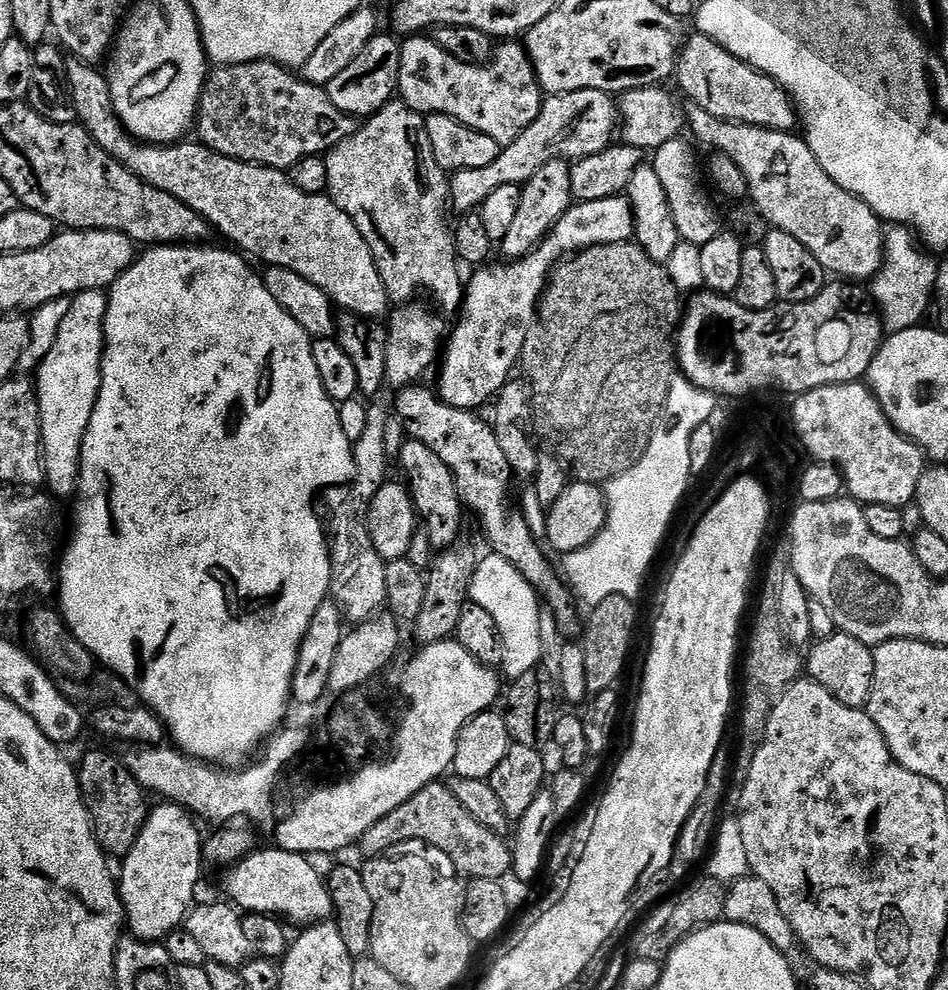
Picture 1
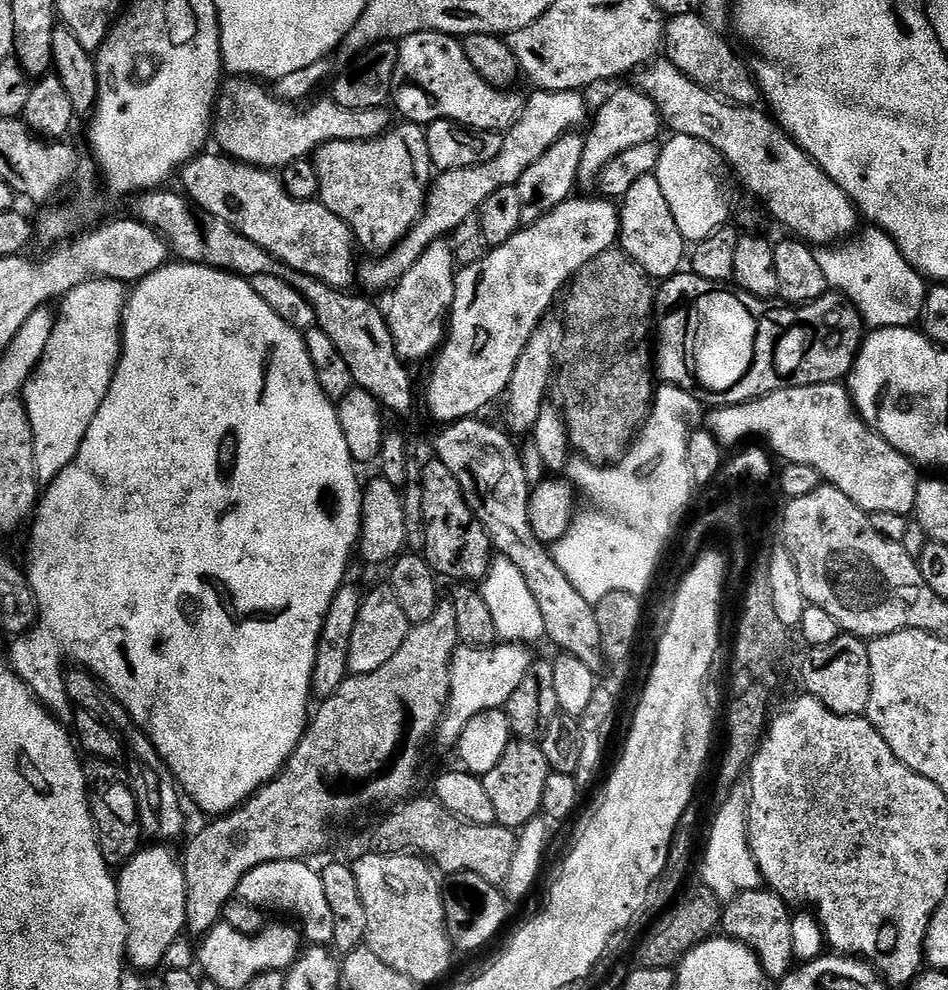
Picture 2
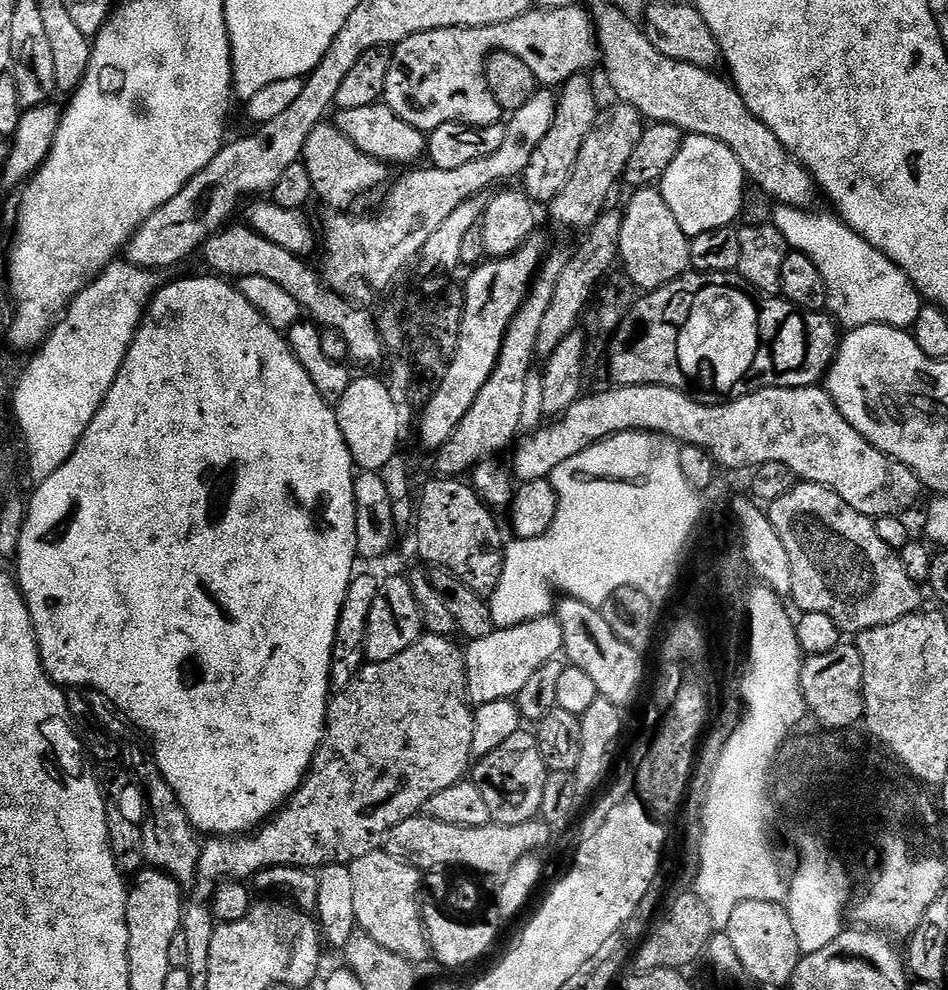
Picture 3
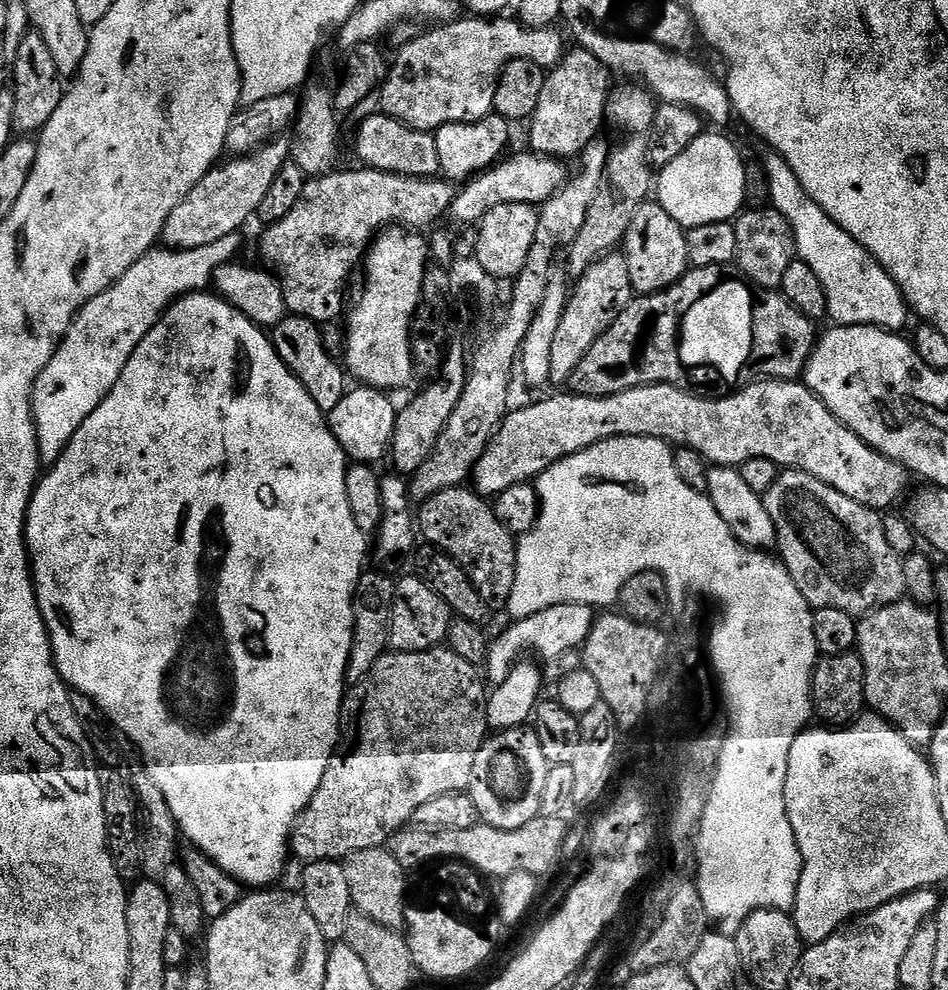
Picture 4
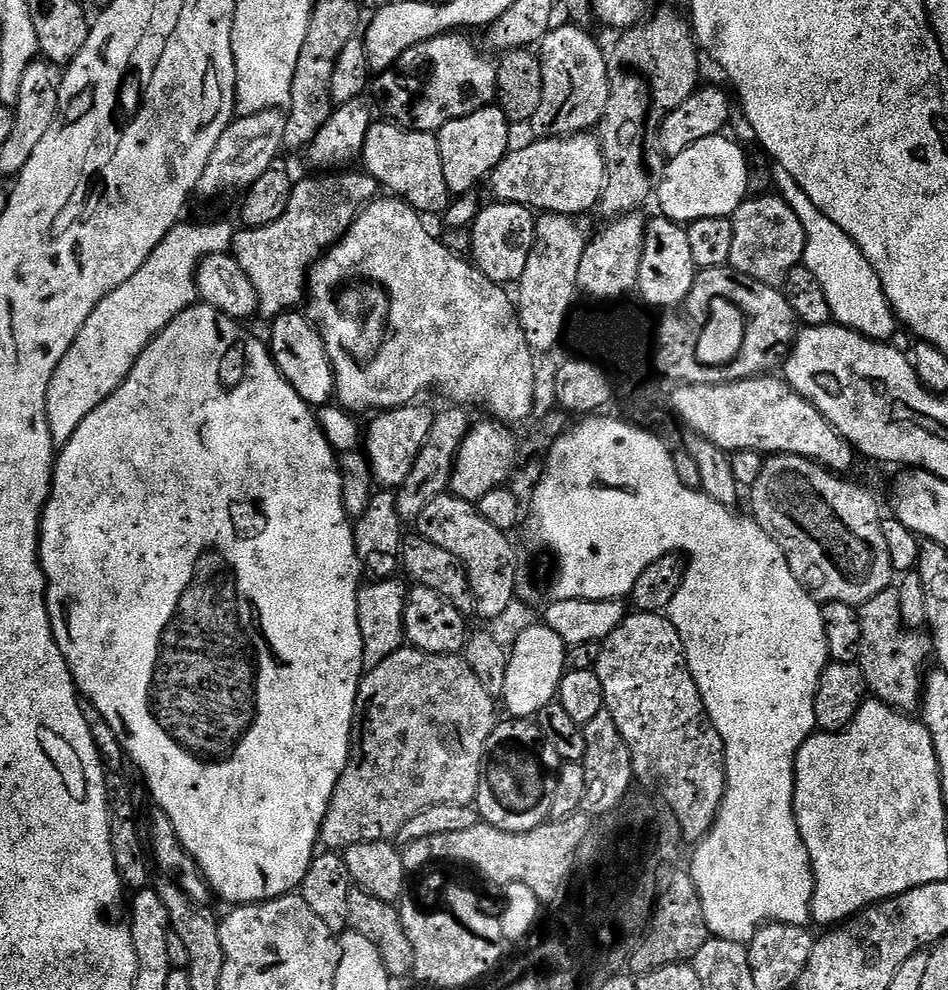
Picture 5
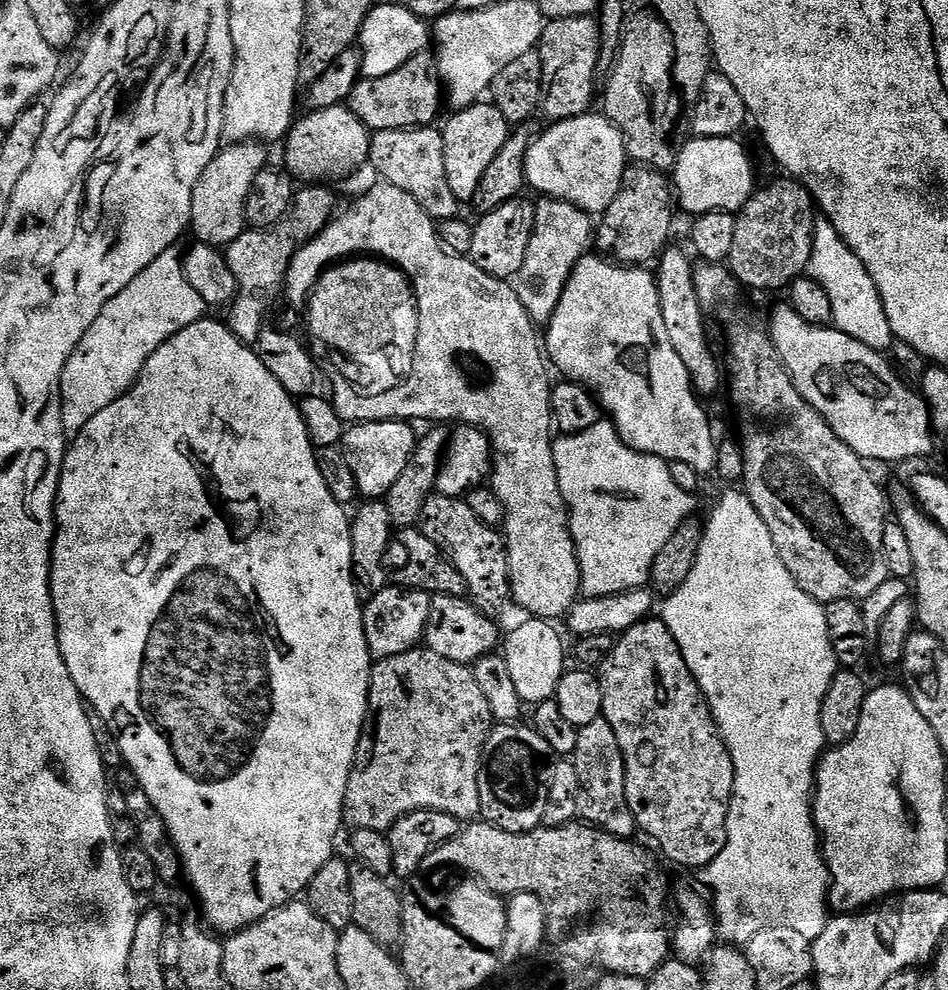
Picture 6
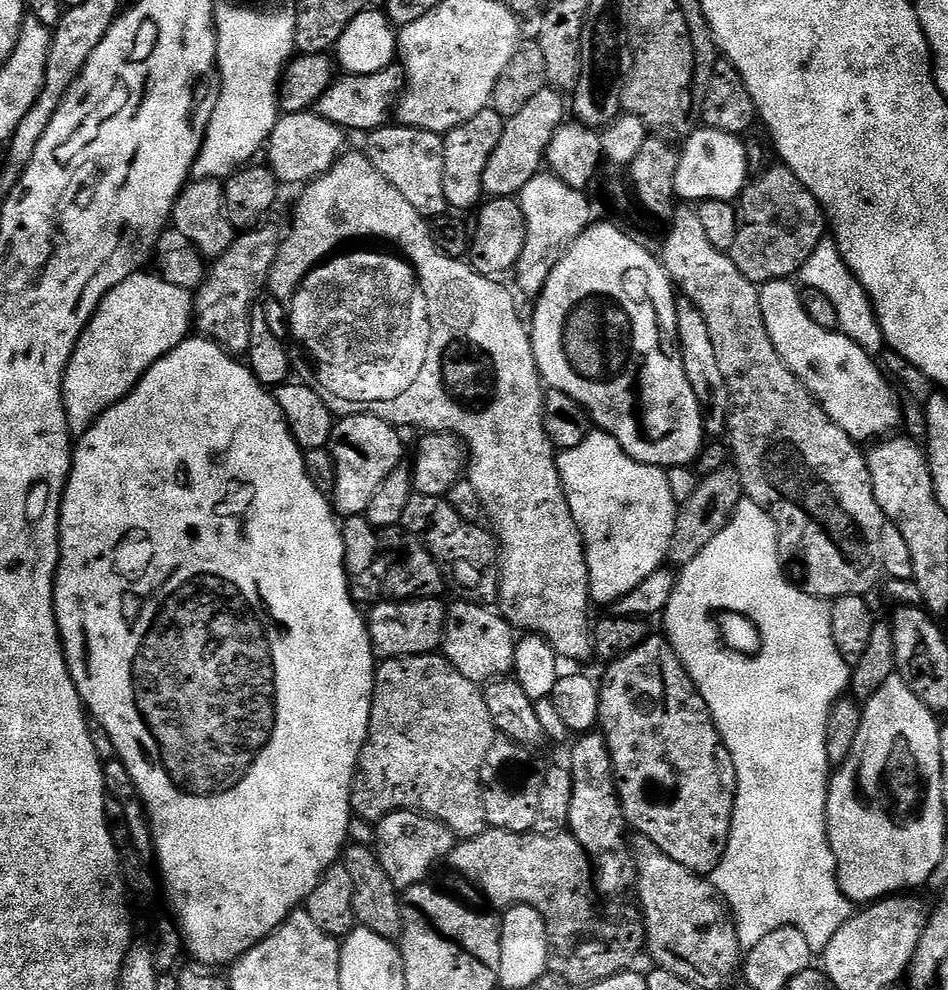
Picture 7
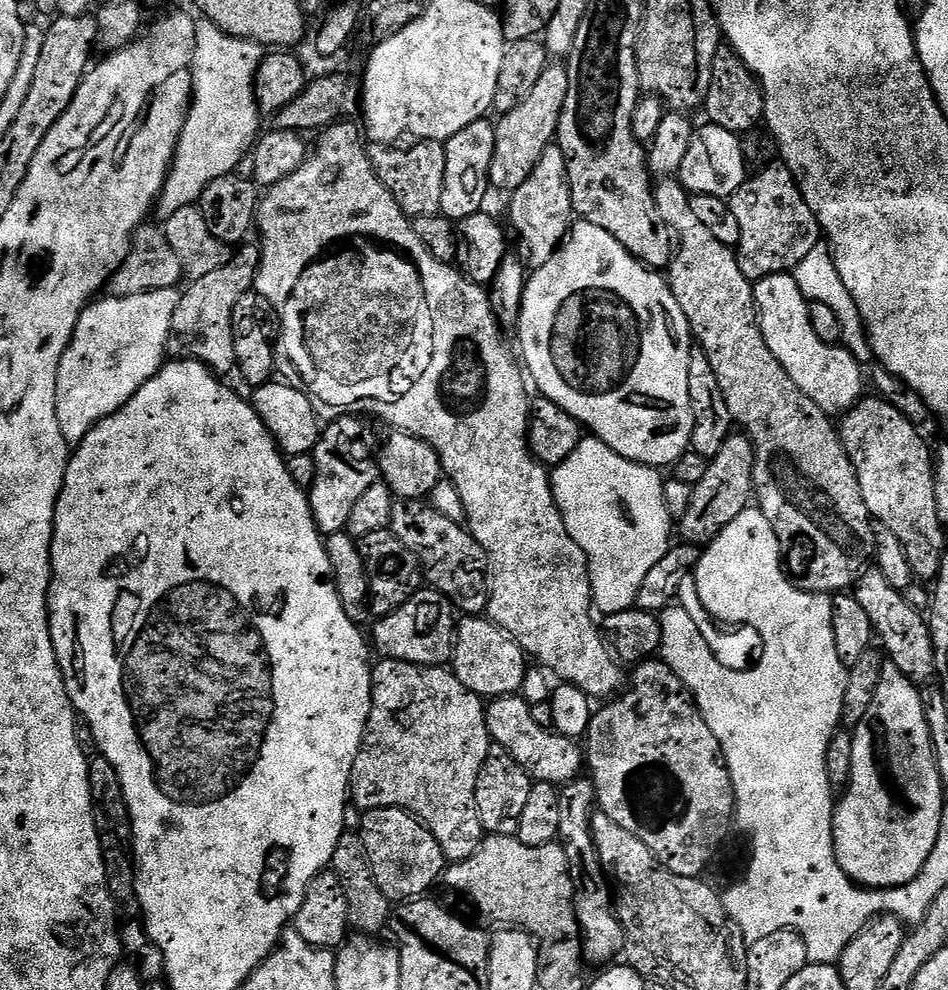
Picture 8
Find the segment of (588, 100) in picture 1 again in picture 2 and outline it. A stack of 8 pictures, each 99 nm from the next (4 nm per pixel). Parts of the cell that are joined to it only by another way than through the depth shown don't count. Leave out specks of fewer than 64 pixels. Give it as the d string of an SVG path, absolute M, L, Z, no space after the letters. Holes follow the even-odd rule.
M536 90L533 93L532 97L529 95L525 99L524 112L518 123L503 133L502 150L498 150L495 158L490 158L490 162L482 166L441 172L433 179L432 187L428 190L427 205L416 225L383 258L368 258L365 264L363 261L359 265L359 287L369 288L364 289L369 293L380 292L383 288L395 289L406 270L410 270L410 266L414 266L414 262L422 258L430 245L451 237L453 230L462 226L466 218L479 213L482 202L486 202L490 194L513 187L522 178L522 174L526 174L526 170L530 170L530 166L534 166L534 162L538 162L538 158L542 158L542 154L550 150L550 146L557 144L565 134L583 129L589 123L590 108L588 112L588 104L580 92Z

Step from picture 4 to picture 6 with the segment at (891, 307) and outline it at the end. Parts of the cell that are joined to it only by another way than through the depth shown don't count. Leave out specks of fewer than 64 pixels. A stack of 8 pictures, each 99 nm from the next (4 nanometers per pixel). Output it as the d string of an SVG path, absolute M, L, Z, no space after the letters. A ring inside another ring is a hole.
M823 218L816 222L807 275L820 285L827 311L832 311L831 323L841 337L862 342L862 346L870 346L870 350L875 352L887 353L887 348L894 344L894 337L890 321L886 319L882 298L878 294L878 286L874 286L870 274L866 274L862 262L858 262L838 230L834 230L832 223Z

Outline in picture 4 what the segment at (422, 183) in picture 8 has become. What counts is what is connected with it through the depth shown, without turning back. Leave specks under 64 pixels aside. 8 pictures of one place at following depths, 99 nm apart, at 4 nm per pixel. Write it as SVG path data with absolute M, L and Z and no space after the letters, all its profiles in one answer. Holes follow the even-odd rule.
M383 114L366 118L356 129L356 152L360 155L359 163L363 167L423 180L440 176L438 146L433 133L411 128L393 116Z

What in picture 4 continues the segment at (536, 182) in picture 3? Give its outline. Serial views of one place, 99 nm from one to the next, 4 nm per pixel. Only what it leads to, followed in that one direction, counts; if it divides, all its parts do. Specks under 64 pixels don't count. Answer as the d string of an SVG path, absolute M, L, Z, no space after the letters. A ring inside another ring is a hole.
M583 50L565 51L564 59L547 73L542 90L542 98L538 98L538 106L534 110L532 119L527 121L527 147L538 156L551 156L561 162L579 157L591 140L601 135L600 127L605 127L606 117L604 107L608 104L610 84L604 81L606 69L601 64L594 63L589 52Z

